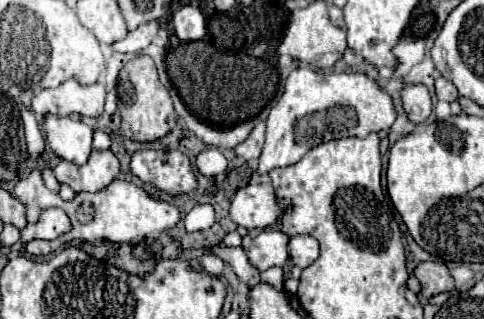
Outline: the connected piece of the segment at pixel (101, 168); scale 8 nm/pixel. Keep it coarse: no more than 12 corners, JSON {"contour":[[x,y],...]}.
{"contour":[[93,149],[85,165],[59,161],[59,183],[101,191],[119,175],[109,149]]}

